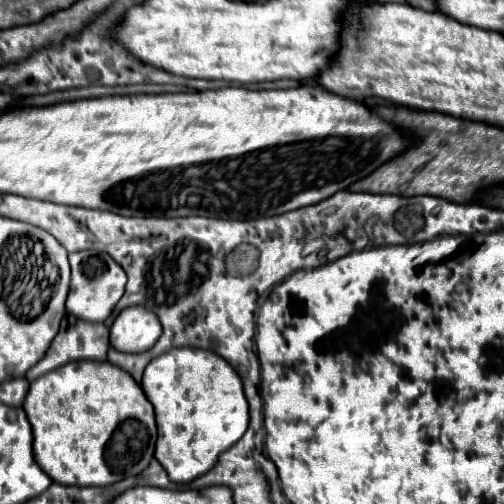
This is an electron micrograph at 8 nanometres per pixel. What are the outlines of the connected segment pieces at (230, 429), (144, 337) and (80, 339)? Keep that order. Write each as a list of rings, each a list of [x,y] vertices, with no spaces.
[[[173,347],[147,365],[141,385],[145,395],[153,403],[157,417],[159,437],[155,445],[155,459],[165,467],[169,479],[175,483],[189,483],[207,473],[217,463],[219,455],[235,445],[247,431],[249,405],[243,395],[243,383],[235,369],[213,351],[195,347]]]
[[[131,305],[119,313],[115,323],[111,325],[111,345],[117,351],[125,353],[141,353],[155,345],[161,337],[159,317],[141,307]]]
[[[65,315],[61,321],[61,329],[53,339],[45,357],[29,369],[29,381],[79,359],[93,359],[101,361],[107,357],[109,351],[109,329],[103,323],[89,323],[77,319],[73,315]]]

